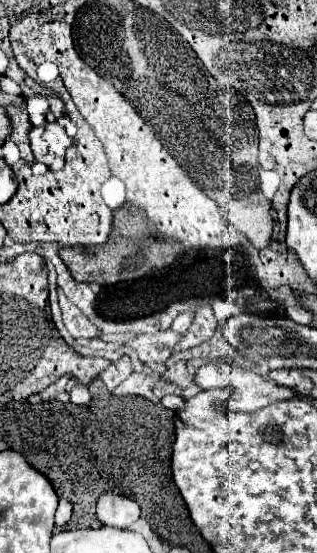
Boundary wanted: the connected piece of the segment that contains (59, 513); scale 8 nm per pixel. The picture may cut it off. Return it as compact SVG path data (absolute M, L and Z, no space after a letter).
M60 500L60 506L56 510L56 526L62 528L72 516L72 504L68 504L68 500Z

